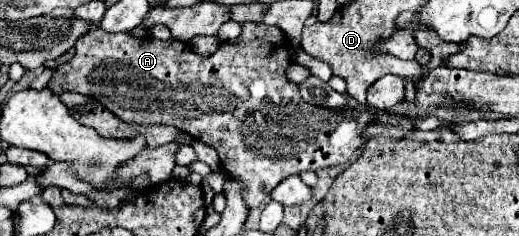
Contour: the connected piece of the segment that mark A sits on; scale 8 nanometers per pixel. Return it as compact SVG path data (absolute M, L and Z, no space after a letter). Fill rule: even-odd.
M242 23L240 37L222 41L216 53L208 57L196 53L190 45L176 39L134 39L128 33L108 33L98 27L76 41L76 55L68 63L56 67L56 77L48 89L52 89L56 95L64 91L92 95L124 123L172 125L214 147L218 151L222 171L242 183L246 207L256 209L286 177L346 163L350 155L362 147L364 127L370 121L370 115L366 113L368 107L360 105L356 99L352 99L352 115L348 113L348 123L338 115L332 115L332 111L302 109L300 89L286 77L290 63L292 45L284 31L264 23Z

